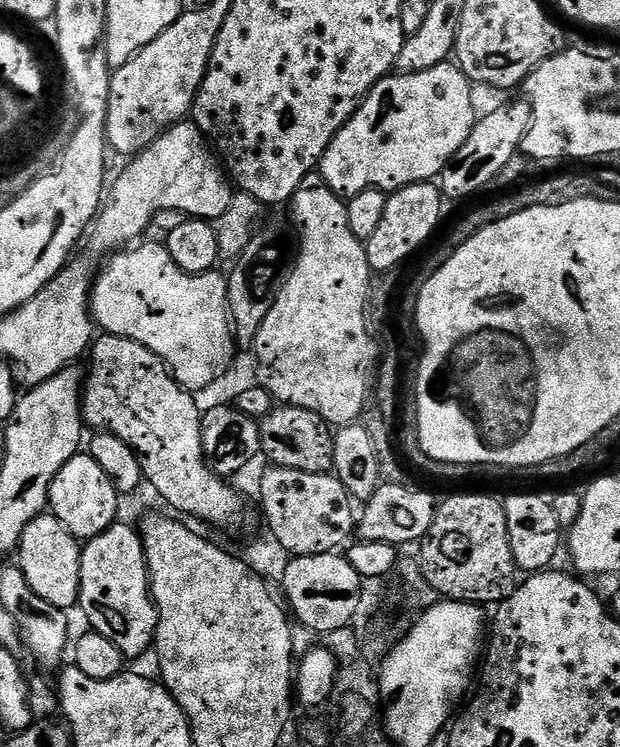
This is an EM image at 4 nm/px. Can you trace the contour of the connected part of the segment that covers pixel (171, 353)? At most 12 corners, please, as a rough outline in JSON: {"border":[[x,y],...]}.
{"border":[[163,243],[117,251],[90,293],[101,333],[199,394],[238,351],[227,279]]}

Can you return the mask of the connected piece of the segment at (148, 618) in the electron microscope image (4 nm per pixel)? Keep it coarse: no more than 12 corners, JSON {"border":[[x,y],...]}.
{"border":[[139,531],[80,554],[79,611],[125,658],[156,639]]}

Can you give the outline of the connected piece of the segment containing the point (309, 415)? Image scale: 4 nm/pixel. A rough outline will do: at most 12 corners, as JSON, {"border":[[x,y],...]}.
{"border":[[305,408],[259,421],[277,468],[332,472],[333,429]]}

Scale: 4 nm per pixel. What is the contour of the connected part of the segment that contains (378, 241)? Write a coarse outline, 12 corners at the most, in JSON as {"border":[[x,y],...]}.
{"border":[[432,182],[384,201],[366,241],[369,269],[399,269],[439,226]]}

